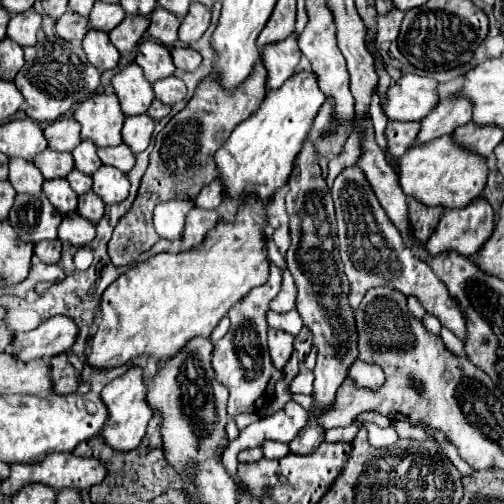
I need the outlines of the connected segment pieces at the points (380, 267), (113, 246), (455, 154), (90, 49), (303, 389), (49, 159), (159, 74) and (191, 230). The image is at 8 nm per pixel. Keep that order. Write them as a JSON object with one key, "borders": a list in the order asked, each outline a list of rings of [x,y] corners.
{"borders":[[[[356,166],[344,168],[334,180],[332,198],[336,206],[338,248],[344,262],[344,274],[348,276],[348,282],[352,284],[352,292],[348,294],[348,304],[352,304],[352,308],[358,308],[360,300],[370,288],[390,286],[400,290],[406,296],[414,294],[420,300],[420,304],[426,308],[426,312],[434,314],[460,340],[464,340],[466,328],[464,328],[464,318],[458,304],[450,300],[448,290],[432,272],[432,268],[424,264],[422,260],[418,260],[412,252],[408,252],[400,232],[388,220],[386,212],[380,208],[380,202],[376,200],[372,186],[368,184],[368,180],[364,180],[364,172],[360,172],[360,168]]],[[[260,62],[254,66],[254,72],[248,76],[248,80],[244,80],[244,84],[236,88],[236,92],[224,92],[216,84],[216,74],[212,72],[198,84],[186,108],[180,110],[156,136],[154,150],[150,154],[150,166],[140,182],[138,196],[128,214],[122,216],[122,220],[114,228],[114,234],[108,242],[108,254],[116,266],[134,264],[142,252],[150,250],[158,242],[160,236],[152,226],[152,212],[156,204],[170,200],[194,200],[202,186],[218,178],[212,156],[228,140],[234,126],[246,120],[260,106],[268,92],[266,76],[268,70]]],[[[452,134],[412,148],[398,160],[398,166],[404,194],[428,206],[440,204],[444,208],[462,208],[482,194],[488,178],[486,158],[476,156],[476,152],[468,152],[466,148],[456,148],[456,144],[452,144]]],[[[88,30],[86,36],[84,36],[84,40],[82,40],[82,46],[84,46],[84,52],[88,56],[88,62],[92,66],[96,66],[100,72],[116,68],[116,64],[120,60],[120,52],[110,42],[110,38],[108,38],[106,32]]],[[[302,368],[298,372],[298,376],[290,382],[290,392],[296,394],[312,394],[312,382],[314,382],[314,374],[306,368]]],[[[50,148],[40,152],[40,156],[34,158],[34,164],[36,164],[36,168],[42,172],[42,176],[46,180],[64,178],[74,168],[72,154],[68,154],[68,152],[54,152]]],[[[142,42],[138,46],[136,64],[144,70],[144,78],[152,84],[156,80],[168,78],[174,74],[174,64],[170,50],[158,42]]],[[[192,208],[186,216],[186,226],[182,232],[182,248],[192,248],[194,244],[200,244],[208,230],[214,228],[214,224],[220,220],[220,216],[214,210],[200,210]]]]}

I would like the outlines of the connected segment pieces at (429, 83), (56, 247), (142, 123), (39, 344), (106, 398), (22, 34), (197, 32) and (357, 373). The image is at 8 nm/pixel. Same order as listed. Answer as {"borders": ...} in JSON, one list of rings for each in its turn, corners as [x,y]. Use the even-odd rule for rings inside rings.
{"borders":[[[[404,74],[394,86],[388,88],[388,100],[382,108],[388,120],[422,120],[436,108],[438,82],[428,76]]],[[[42,240],[40,244],[34,246],[34,254],[44,264],[56,264],[60,260],[60,250],[62,250],[60,240]]],[[[146,114],[138,116],[128,116],[122,128],[122,140],[132,148],[134,154],[140,154],[148,148],[152,140],[152,130],[154,130],[154,120]]],[[[52,316],[30,332],[18,332],[14,336],[14,356],[18,360],[50,360],[52,356],[66,352],[78,338],[78,326],[68,316]]],[[[138,364],[130,366],[122,376],[106,384],[100,396],[110,412],[110,418],[100,436],[104,436],[104,442],[114,450],[120,450],[120,452],[134,450],[144,438],[146,426],[152,418],[152,408],[148,408],[148,400],[146,400],[146,384],[142,378],[142,368]]],[[[26,10],[16,14],[8,24],[8,38],[18,42],[20,46],[32,46],[38,40],[42,16],[36,10]]],[[[192,2],[188,14],[184,16],[182,24],[180,24],[180,40],[190,44],[196,42],[210,26],[210,10],[206,6],[202,6],[200,2]]],[[[357,360],[348,369],[346,378],[355,381],[359,387],[376,390],[384,383],[385,374],[379,365]]]]}

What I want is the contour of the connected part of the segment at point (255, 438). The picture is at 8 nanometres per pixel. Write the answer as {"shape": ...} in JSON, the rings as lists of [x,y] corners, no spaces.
{"shape":[[[288,402],[280,412],[262,418],[244,430],[240,430],[240,436],[236,440],[228,442],[228,448],[224,450],[224,466],[228,468],[228,476],[236,480],[237,464],[236,456],[244,448],[254,448],[262,440],[280,440],[290,442],[300,428],[304,428],[308,422],[308,412],[298,406],[296,402]]]}

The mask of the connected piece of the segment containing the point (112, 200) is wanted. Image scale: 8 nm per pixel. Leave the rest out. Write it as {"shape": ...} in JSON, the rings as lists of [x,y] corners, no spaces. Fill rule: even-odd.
{"shape":[[[100,166],[94,172],[92,190],[104,200],[104,204],[120,204],[128,196],[128,176],[112,166]]]}

